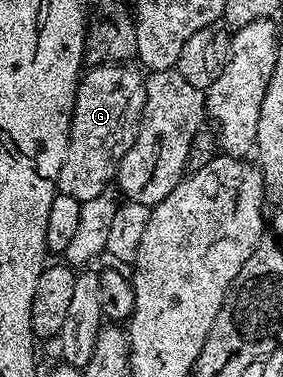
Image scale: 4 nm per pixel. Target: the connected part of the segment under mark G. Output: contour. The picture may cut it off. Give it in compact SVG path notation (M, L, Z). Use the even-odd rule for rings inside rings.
M102 62L94 66L91 72L89 69L79 79L72 118L70 119L68 154L64 158L64 166L60 166L56 188L61 195L76 198L81 204L96 198L96 194L111 187L112 181L118 175L120 162L132 146L138 133L138 121L142 119L142 111L146 101L146 82L143 73L137 67L134 67L135 69L130 67L134 66L127 66L125 63L107 64Z

